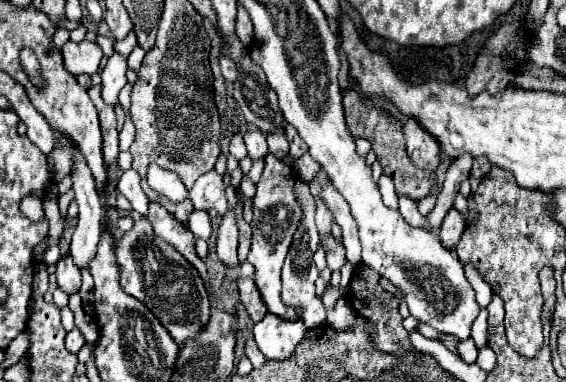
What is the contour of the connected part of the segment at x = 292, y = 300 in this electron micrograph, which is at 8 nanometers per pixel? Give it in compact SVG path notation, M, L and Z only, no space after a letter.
M298 179L298 187L296 187L296 195L300 197L300 203L304 205L304 223L298 225L296 233L294 233L294 241L292 241L292 249L288 251L288 257L286 257L286 263L284 263L284 269L282 269L282 301L284 305L292 307L298 317L306 323L306 325L324 325L324 317L326 317L326 307L322 305L322 301L316 297L316 287L314 287L314 281L318 277L318 269L314 265L314 253L316 253L316 247L318 247L318 229L314 225L314 211L316 211L316 205L314 205L314 199L310 195L310 189L306 183L302 183Z

